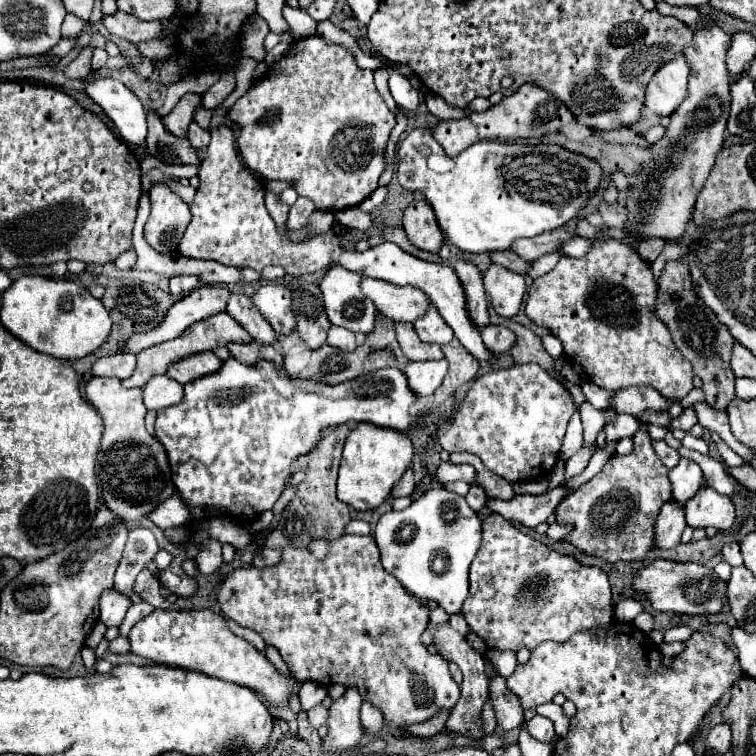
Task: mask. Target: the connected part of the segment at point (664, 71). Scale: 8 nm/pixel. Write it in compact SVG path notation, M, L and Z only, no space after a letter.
M683 55L665 63L665 67L661 67L657 75L653 75L647 87L645 107L657 113L659 117L671 115L687 97L687 79L689 65L685 63Z

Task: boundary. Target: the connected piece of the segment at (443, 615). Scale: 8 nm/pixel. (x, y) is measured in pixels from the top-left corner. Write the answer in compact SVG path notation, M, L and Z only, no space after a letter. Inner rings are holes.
M437 607L437 609L433 609L433 613L431 613L429 627L431 627L431 631L433 631L433 629L441 627L441 625L443 625L443 623L447 623L447 621L449 621L449 613L447 613L447 611L443 611L443 607Z

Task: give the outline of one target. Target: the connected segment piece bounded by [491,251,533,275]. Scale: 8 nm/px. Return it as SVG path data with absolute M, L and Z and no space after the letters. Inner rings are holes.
M497 251L497 255L491 255L491 261L493 261L493 263L499 263L499 265L503 265L503 267L507 267L509 271L515 271L515 273L519 273L519 275L527 275L527 273L531 271L531 267L533 267L531 261L519 257L519 255L513 253L513 251Z

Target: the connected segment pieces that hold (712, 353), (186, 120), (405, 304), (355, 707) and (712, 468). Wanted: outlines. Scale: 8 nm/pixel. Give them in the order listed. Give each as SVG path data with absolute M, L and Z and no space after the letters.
M667 261L659 277L659 299L657 317L669 327L671 337L683 357L693 365L693 373L703 381L705 401L711 409L727 411L729 403L735 399L735 375L729 367L731 351L735 339L727 327L717 319L717 315L701 301L687 265L681 261Z
M187 93L179 99L179 103L171 109L169 115L165 115L165 125L173 135L187 135L189 125L193 123L193 115L195 111L201 107L201 95L195 93Z
M363 277L361 291L367 299L371 299L377 311L393 321L409 321L419 319L429 305L429 297L417 287L399 287L381 279Z
M345 691L341 699L337 699L329 707L327 717L327 735L321 737L321 753L341 753L345 749L355 749L361 743L363 727L359 721L361 695L357 691Z
M679 447L677 453L679 453L681 457L687 457L687 459L697 461L697 463L701 465L701 469L703 469L703 475L705 475L707 481L709 481L709 487L713 487L715 491L719 491L719 493L723 493L723 495L731 495L733 491L743 489L741 485L735 485L735 483L733 483L733 479L725 473L725 469L721 467L721 463L715 461L713 457L701 455L701 453L697 453L697 451L689 451L689 449L685 449L685 447Z

